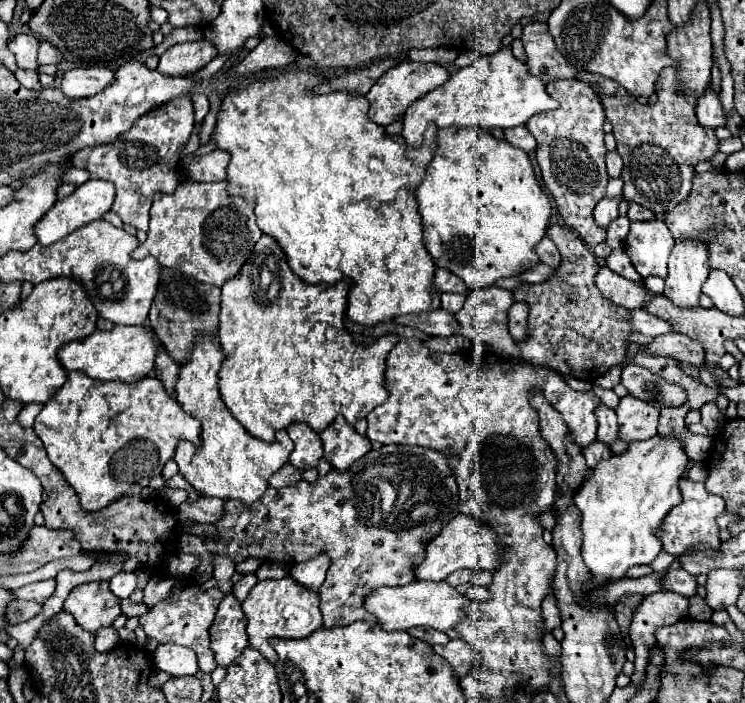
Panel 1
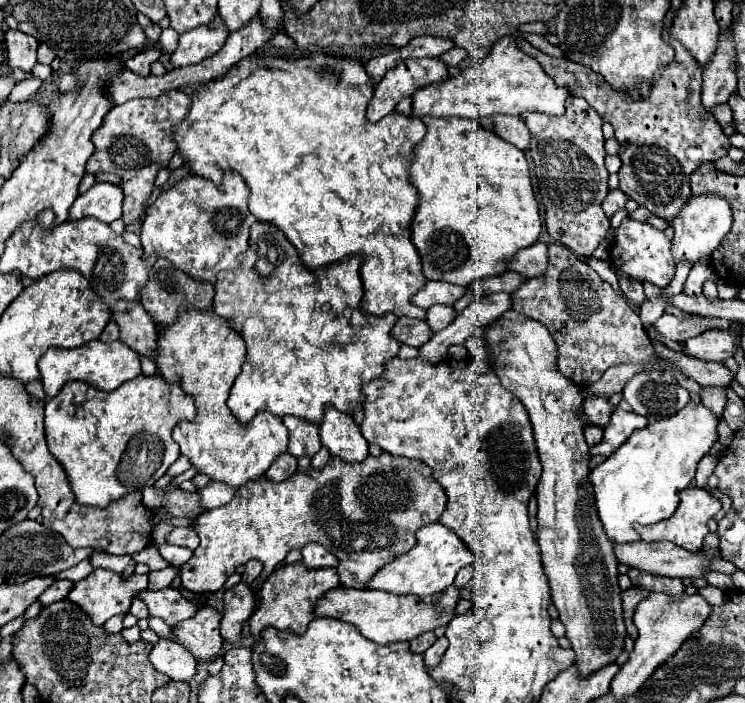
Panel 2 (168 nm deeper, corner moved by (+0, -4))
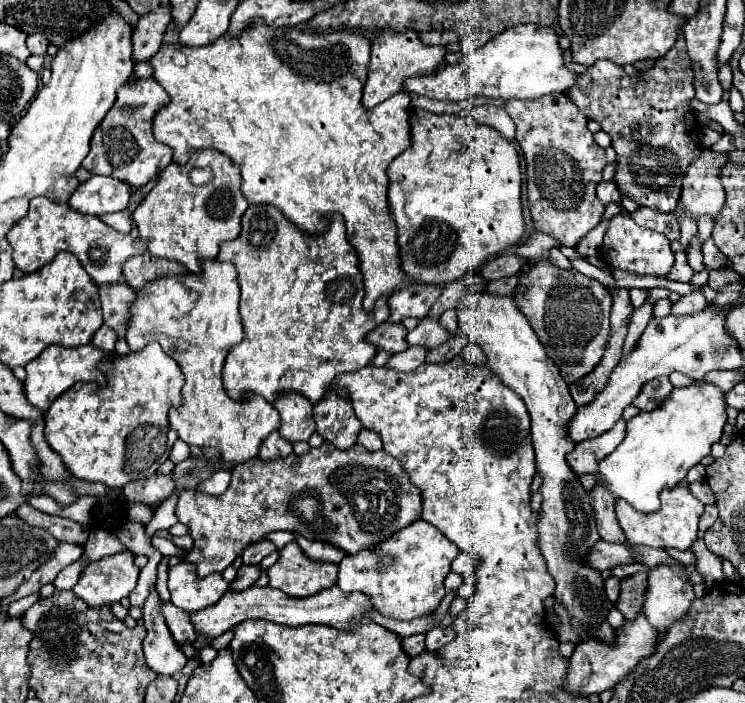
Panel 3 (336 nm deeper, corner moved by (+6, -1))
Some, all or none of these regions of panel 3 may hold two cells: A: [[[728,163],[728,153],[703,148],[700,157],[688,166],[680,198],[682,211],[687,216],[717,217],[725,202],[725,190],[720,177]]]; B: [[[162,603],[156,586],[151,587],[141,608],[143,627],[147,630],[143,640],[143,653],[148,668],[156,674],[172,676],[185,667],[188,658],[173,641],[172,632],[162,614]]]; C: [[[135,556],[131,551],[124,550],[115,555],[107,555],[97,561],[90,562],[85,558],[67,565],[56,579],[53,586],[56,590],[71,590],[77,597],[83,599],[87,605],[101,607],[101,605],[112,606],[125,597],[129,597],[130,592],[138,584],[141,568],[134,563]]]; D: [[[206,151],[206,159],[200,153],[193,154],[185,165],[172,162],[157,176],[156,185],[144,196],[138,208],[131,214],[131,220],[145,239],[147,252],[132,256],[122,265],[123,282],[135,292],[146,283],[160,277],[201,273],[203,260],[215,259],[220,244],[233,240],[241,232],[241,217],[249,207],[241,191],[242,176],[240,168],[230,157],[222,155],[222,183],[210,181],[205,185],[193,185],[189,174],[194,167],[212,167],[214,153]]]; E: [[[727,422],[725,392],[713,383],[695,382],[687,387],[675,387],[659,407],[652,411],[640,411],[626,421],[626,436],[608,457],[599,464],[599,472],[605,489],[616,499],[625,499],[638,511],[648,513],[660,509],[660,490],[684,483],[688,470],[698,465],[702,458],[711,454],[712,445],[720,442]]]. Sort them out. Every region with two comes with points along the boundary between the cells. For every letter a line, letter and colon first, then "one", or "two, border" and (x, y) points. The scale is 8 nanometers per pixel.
A: one
B: one
C: two, border (91, 562), (81, 571), (75, 585), (70, 589)
D: two, border (147, 252), (149, 251), (155, 256), (177, 260), (187, 271)
E: one

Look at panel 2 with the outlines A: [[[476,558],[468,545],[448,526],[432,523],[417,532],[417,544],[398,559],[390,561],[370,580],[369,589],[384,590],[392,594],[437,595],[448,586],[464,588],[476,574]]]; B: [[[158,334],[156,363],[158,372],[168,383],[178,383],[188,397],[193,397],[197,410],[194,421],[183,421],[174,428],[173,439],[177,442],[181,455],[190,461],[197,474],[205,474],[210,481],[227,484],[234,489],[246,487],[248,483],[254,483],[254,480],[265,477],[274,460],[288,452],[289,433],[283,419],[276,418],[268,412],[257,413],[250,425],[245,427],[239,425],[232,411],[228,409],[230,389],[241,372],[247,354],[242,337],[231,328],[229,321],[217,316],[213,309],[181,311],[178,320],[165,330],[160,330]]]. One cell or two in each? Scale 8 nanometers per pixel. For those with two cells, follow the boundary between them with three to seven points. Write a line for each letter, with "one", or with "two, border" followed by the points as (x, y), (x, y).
A: two, border (473, 564), (469, 563), (463, 567), (454, 576), (453, 584)
B: one

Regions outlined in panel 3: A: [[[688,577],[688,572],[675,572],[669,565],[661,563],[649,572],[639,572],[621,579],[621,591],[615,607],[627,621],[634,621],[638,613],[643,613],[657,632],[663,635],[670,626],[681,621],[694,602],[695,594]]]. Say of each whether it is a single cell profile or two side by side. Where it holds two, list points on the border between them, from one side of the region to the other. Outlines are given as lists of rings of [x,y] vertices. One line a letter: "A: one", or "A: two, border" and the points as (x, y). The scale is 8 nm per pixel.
A: two, border (648, 572), (647, 589), (641, 606), (641, 612)

